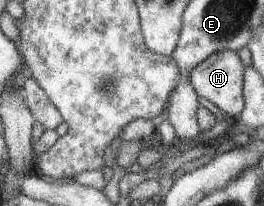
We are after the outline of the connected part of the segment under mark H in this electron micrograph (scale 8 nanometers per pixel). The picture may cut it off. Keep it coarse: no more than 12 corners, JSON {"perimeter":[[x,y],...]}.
{"perimeter":[[222,50],[191,70],[199,98],[227,118],[245,107],[244,70],[236,51]]}

